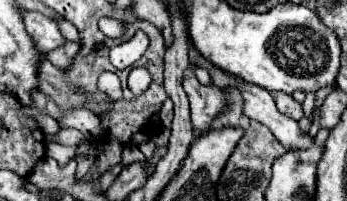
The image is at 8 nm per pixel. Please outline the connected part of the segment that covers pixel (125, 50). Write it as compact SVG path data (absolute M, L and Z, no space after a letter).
M138 30L130 40L110 50L110 60L118 70L124 70L124 68L134 66L144 56L146 48L148 48L148 36L142 30Z

